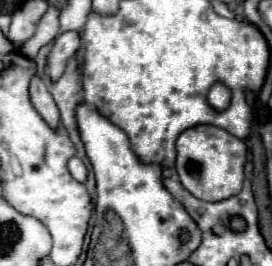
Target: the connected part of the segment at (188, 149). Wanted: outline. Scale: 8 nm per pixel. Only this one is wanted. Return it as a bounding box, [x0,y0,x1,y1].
[177,125,247,201]

